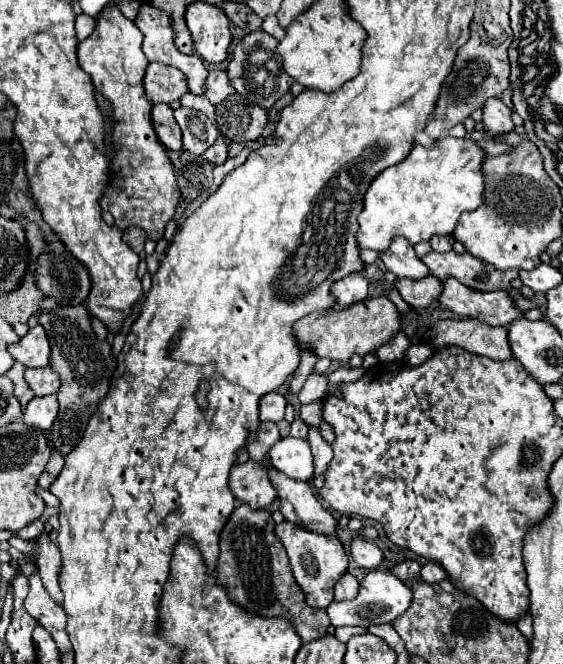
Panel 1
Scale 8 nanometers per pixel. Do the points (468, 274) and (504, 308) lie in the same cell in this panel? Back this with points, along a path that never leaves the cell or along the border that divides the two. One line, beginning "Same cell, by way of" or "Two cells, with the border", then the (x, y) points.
Two cells, with the border (441, 281), (446, 277), (453, 277), (465, 286), (479, 292), (507, 291)

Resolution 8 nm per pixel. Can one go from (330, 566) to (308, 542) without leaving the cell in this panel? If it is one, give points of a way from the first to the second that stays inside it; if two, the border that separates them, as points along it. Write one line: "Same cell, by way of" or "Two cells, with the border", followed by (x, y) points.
Same cell, by way of (320, 560)

